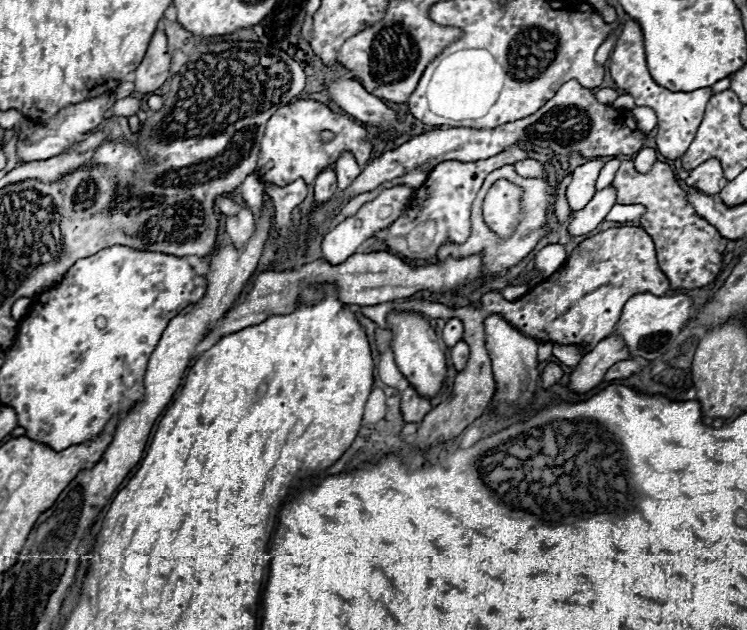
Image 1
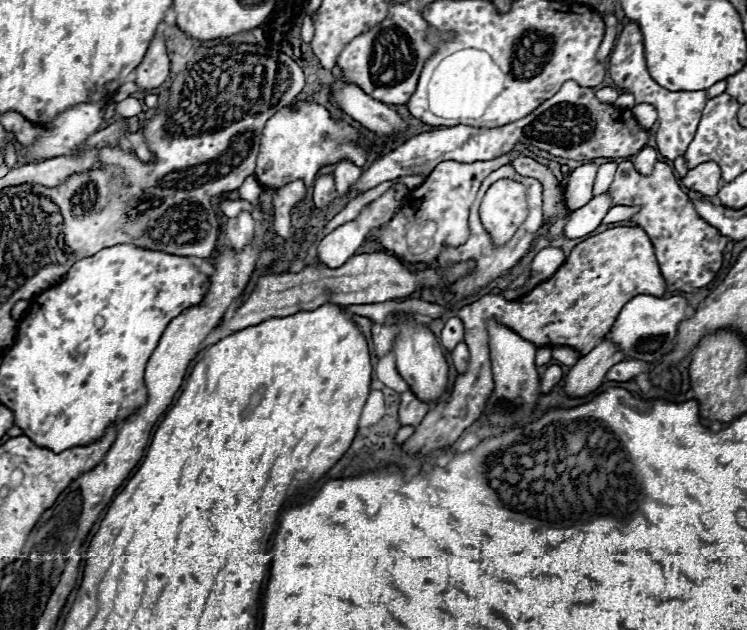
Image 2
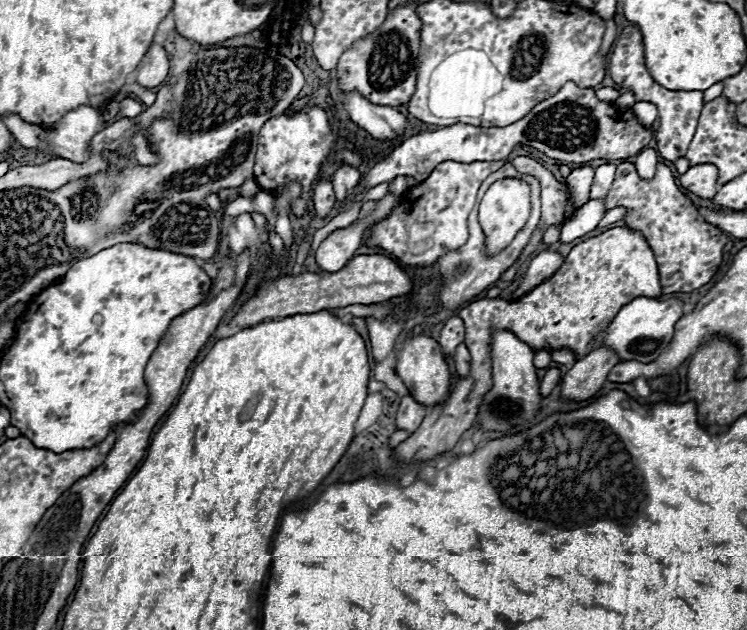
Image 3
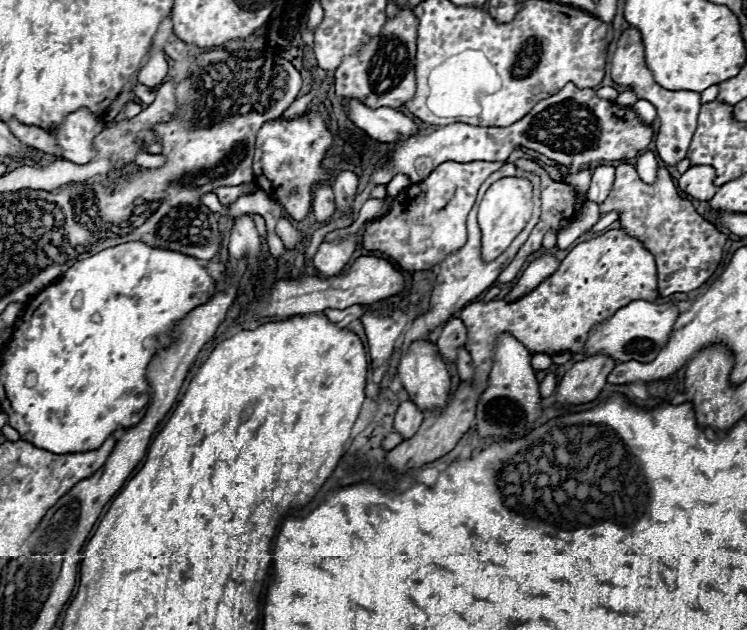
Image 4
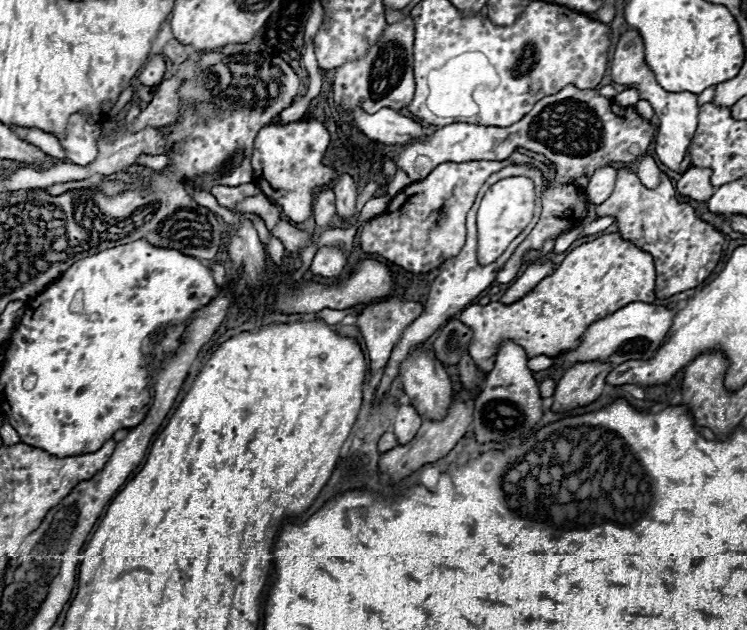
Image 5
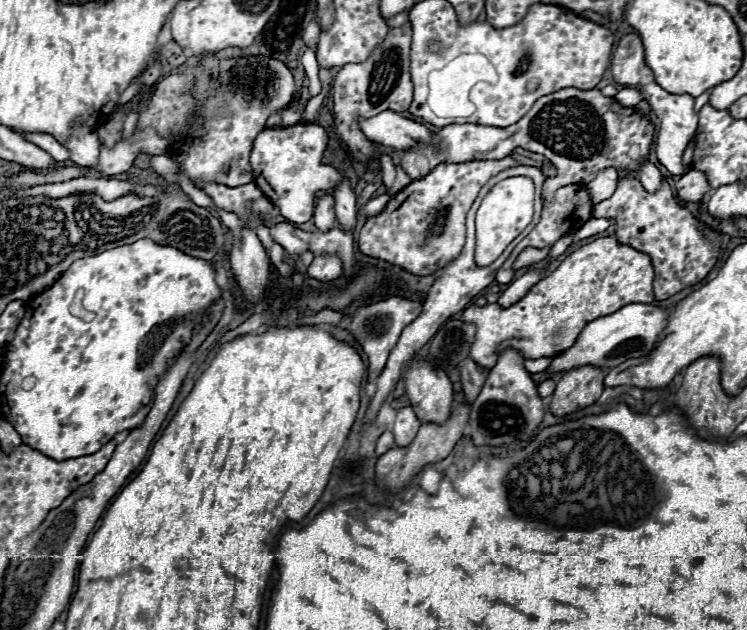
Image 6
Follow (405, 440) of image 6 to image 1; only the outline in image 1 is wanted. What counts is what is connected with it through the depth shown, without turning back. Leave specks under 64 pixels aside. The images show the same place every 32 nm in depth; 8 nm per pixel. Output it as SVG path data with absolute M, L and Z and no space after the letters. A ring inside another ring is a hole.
M412 386L402 392L400 408L402 408L402 416L406 422L420 422L432 410L430 398L420 396Z

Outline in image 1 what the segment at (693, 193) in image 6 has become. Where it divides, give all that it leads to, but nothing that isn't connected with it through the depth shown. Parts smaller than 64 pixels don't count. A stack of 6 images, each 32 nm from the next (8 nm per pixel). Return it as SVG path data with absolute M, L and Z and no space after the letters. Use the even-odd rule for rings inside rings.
M710 158L706 162L702 162L698 168L694 168L690 172L690 176L686 178L688 186L694 188L702 188L702 192L710 192L710 194L718 194L720 188L720 180L724 178L722 172L722 164L718 158Z

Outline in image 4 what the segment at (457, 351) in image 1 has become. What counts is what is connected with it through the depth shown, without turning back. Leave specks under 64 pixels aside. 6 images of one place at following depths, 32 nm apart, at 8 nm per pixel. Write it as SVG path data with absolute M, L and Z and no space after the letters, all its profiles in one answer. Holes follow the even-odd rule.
M464 346L458 348L456 366L458 366L458 374L460 374L462 380L472 380L472 362L470 362L470 354Z

